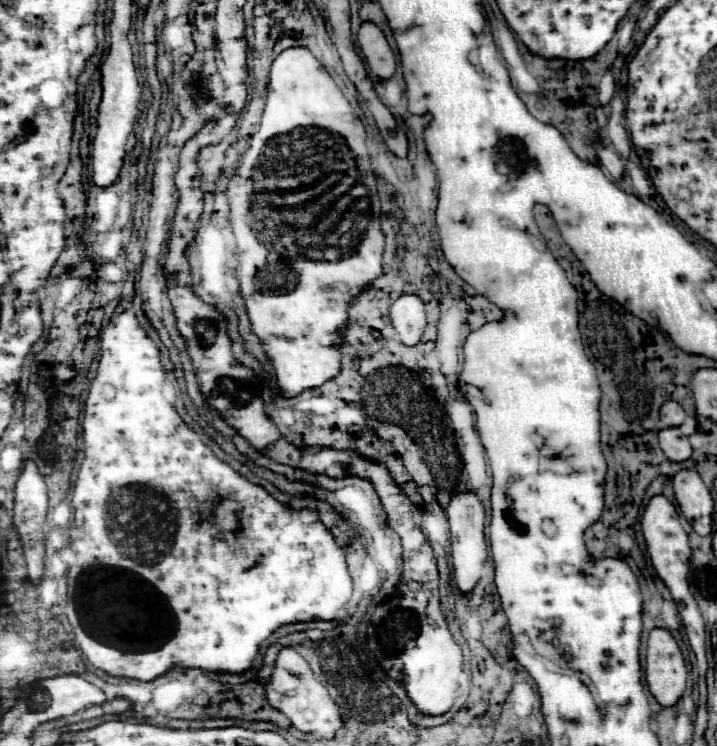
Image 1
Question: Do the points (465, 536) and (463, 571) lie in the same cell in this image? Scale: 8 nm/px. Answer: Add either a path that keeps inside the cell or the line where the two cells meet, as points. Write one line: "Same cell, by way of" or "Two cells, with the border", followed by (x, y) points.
Same cell, by way of (467, 554)

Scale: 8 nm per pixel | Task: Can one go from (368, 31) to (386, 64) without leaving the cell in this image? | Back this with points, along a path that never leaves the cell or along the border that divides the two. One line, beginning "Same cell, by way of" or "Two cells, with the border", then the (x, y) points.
Same cell, by way of (379, 64)

